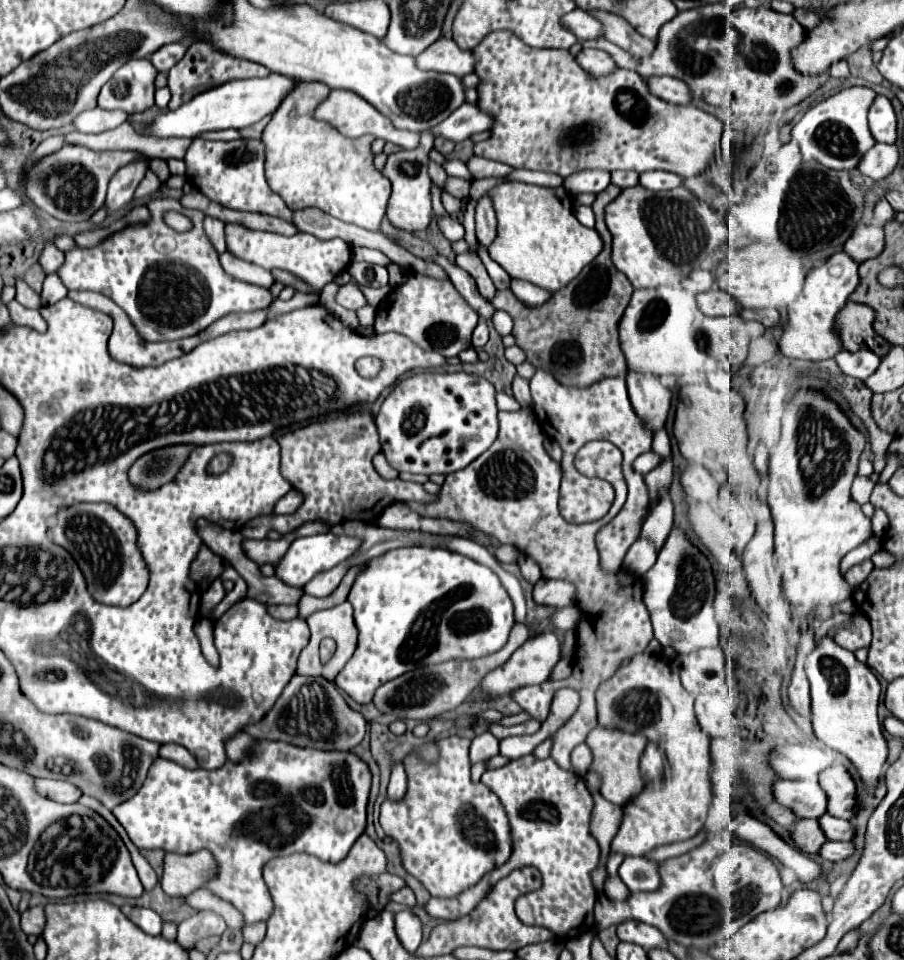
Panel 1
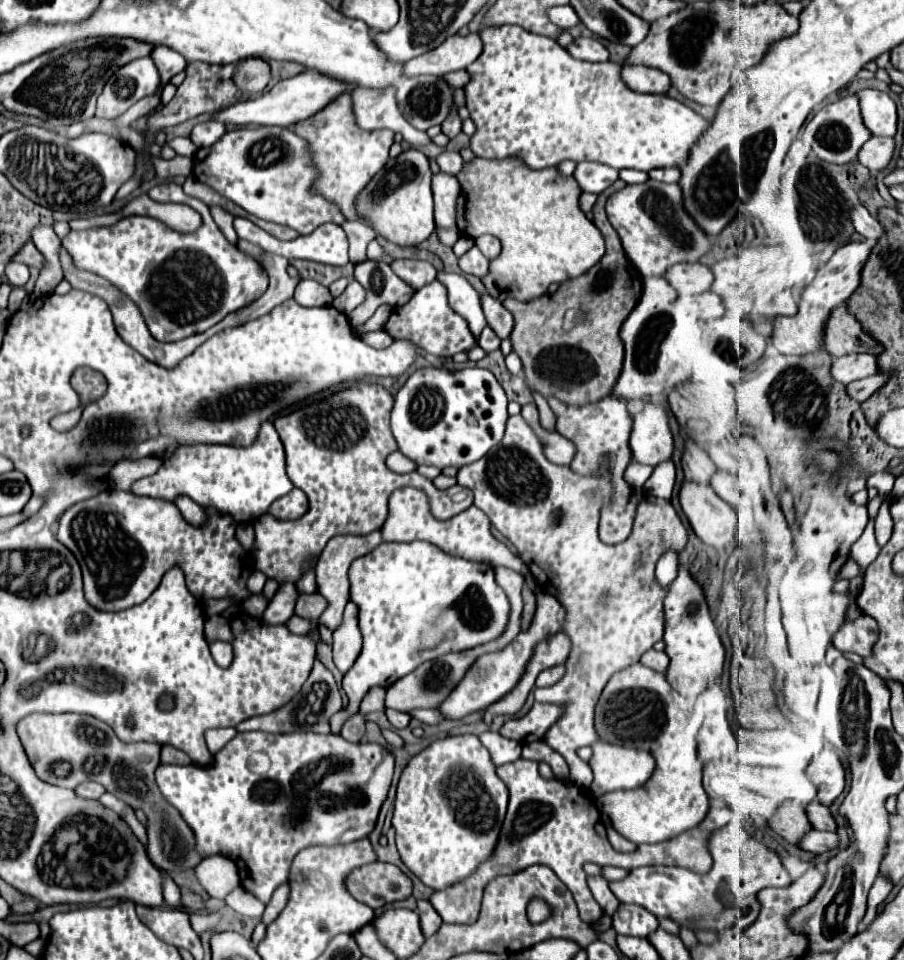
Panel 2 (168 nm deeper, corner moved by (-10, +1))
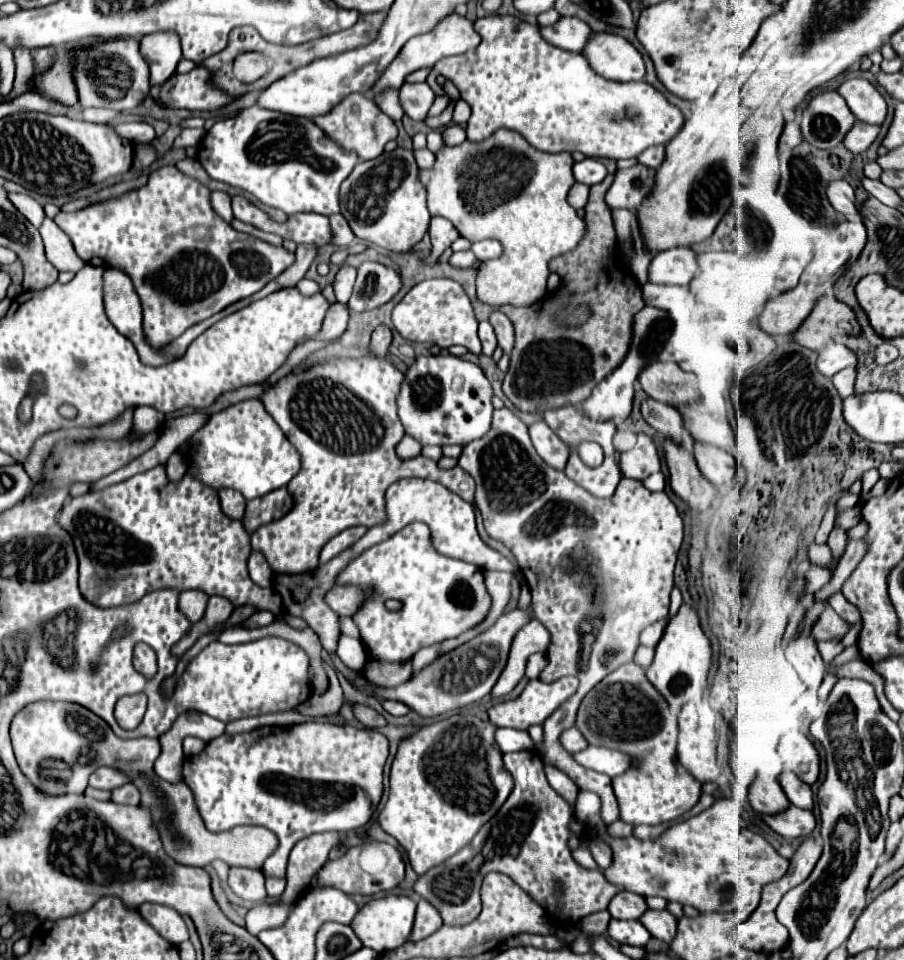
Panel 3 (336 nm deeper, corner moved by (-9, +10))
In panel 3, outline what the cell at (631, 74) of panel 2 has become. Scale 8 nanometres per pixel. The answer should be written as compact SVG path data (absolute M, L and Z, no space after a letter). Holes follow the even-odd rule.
M592 33L582 55L600 77L612 81L642 81L646 75L642 55L636 47L614 33Z

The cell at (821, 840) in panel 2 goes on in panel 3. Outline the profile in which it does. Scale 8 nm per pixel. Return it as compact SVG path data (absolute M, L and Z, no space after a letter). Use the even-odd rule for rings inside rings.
M790 805L788 809L776 813L776 815L762 815L764 823L780 833L786 839L794 839L794 837L808 837L810 831L816 827L816 819L810 811L800 809Z

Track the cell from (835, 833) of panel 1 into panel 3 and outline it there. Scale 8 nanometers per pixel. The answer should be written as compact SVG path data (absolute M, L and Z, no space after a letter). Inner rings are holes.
M780 773L778 781L780 781L780 785L782 785L782 789L784 789L784 793L792 805L796 805L800 809L812 809L814 807L814 797L812 797L810 785L806 785L794 773Z

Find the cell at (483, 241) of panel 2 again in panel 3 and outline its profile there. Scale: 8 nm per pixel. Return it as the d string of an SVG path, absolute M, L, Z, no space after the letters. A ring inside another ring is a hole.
M478 241L472 245L472 253L476 255L476 259L480 261L488 261L488 259L496 259L502 255L502 245L498 241Z

